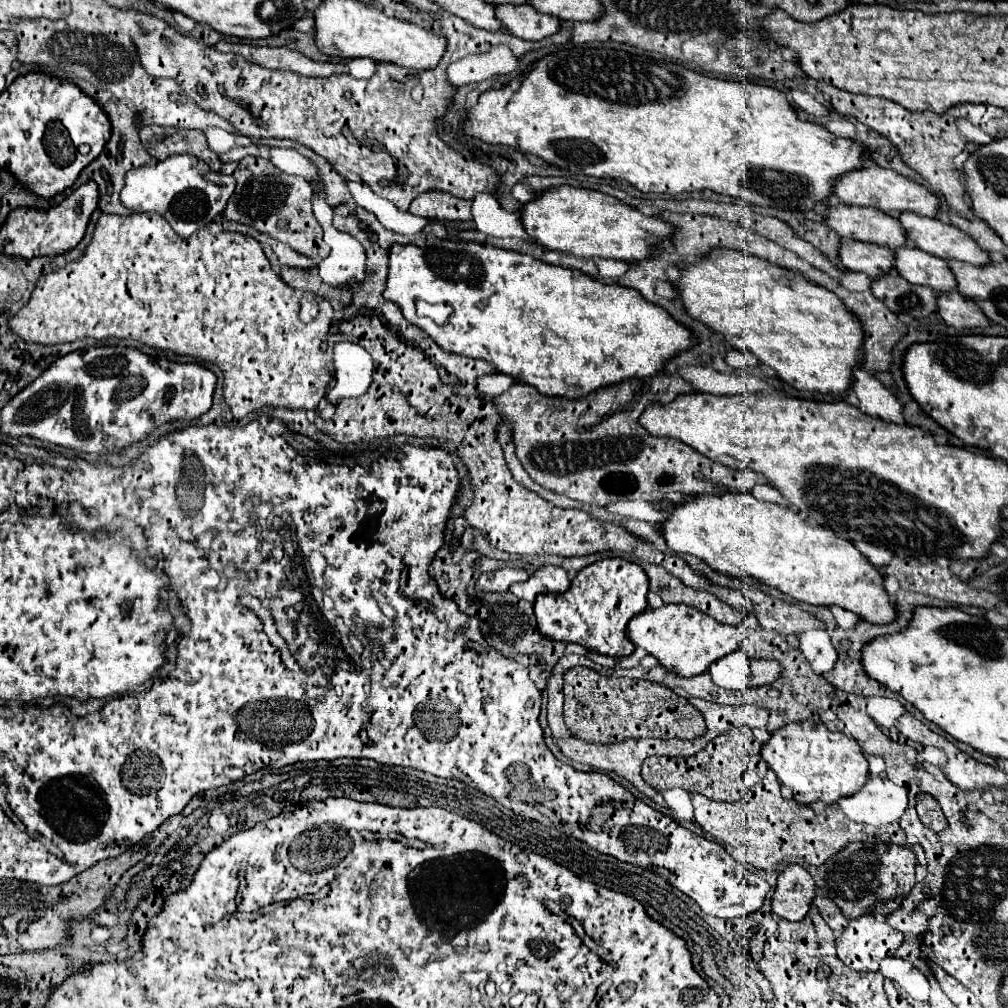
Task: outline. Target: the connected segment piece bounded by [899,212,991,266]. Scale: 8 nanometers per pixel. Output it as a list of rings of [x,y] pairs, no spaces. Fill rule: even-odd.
[[[903,212],[899,220],[907,232],[907,240],[911,246],[917,246],[925,252],[939,250],[931,254],[945,260],[951,258],[951,260],[961,260],[975,266],[985,266],[991,262],[989,254],[981,250],[969,234],[961,232],[955,226],[943,224],[941,220],[935,220],[935,218],[909,214],[909,212]]]

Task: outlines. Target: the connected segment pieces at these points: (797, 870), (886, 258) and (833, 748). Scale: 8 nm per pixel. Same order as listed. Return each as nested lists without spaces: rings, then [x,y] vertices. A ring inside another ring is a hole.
[[[789,864],[777,878],[777,888],[771,898],[773,914],[783,920],[799,922],[805,918],[813,900],[815,882],[801,864]]]
[[[845,242],[839,250],[841,264],[851,272],[865,272],[871,278],[893,270],[893,250],[869,242]]]
[[[789,722],[777,728],[769,742],[763,744],[761,756],[781,784],[793,788],[793,798],[801,804],[811,804],[815,800],[835,804],[839,798],[851,796],[863,788],[869,776],[867,758],[859,744],[843,732],[831,732],[823,724],[811,726],[809,722]]]

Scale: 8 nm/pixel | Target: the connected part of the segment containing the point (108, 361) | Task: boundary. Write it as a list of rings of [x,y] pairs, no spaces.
[[[89,346],[89,348],[81,348],[75,350],[71,354],[61,356],[57,362],[53,362],[35,382],[31,382],[27,388],[23,388],[15,398],[11,398],[5,408],[1,410],[1,432],[19,438],[19,436],[31,436],[49,444],[57,444],[57,446],[65,446],[65,448],[73,448],[73,450],[81,450],[81,452],[101,452],[105,450],[121,450],[125,446],[131,446],[133,442],[139,442],[141,438],[147,436],[147,432],[159,428],[161,424],[165,424],[165,420],[179,420],[185,418],[187,412],[191,412],[191,420],[199,418],[201,414],[205,414],[211,408],[213,402],[213,392],[215,392],[215,384],[217,384],[217,376],[201,366],[201,364],[181,364],[181,362],[171,362],[167,358],[153,358],[153,356],[145,356],[145,352],[133,348],[133,346]]]

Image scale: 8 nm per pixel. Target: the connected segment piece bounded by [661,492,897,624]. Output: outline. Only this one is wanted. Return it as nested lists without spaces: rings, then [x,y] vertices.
[[[751,492],[697,496],[693,502],[679,504],[675,506],[675,510],[669,512],[667,520],[661,526],[661,534],[665,536],[671,550],[679,554],[693,554],[717,572],[759,578],[767,586],[791,594],[797,602],[825,606],[837,604],[845,610],[859,614],[871,624],[889,624],[897,618],[895,604],[889,600],[889,594],[883,588],[883,574],[849,540],[837,538],[833,532],[809,524],[807,520],[799,518],[799,514],[791,506],[761,502]]]

